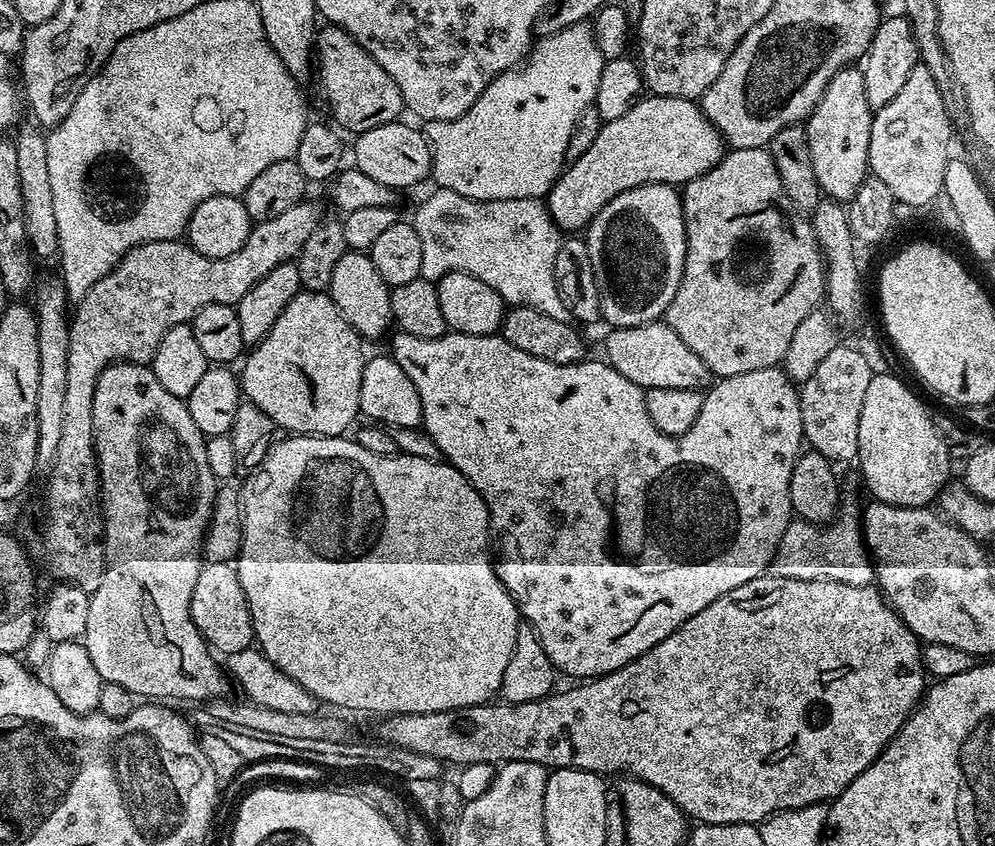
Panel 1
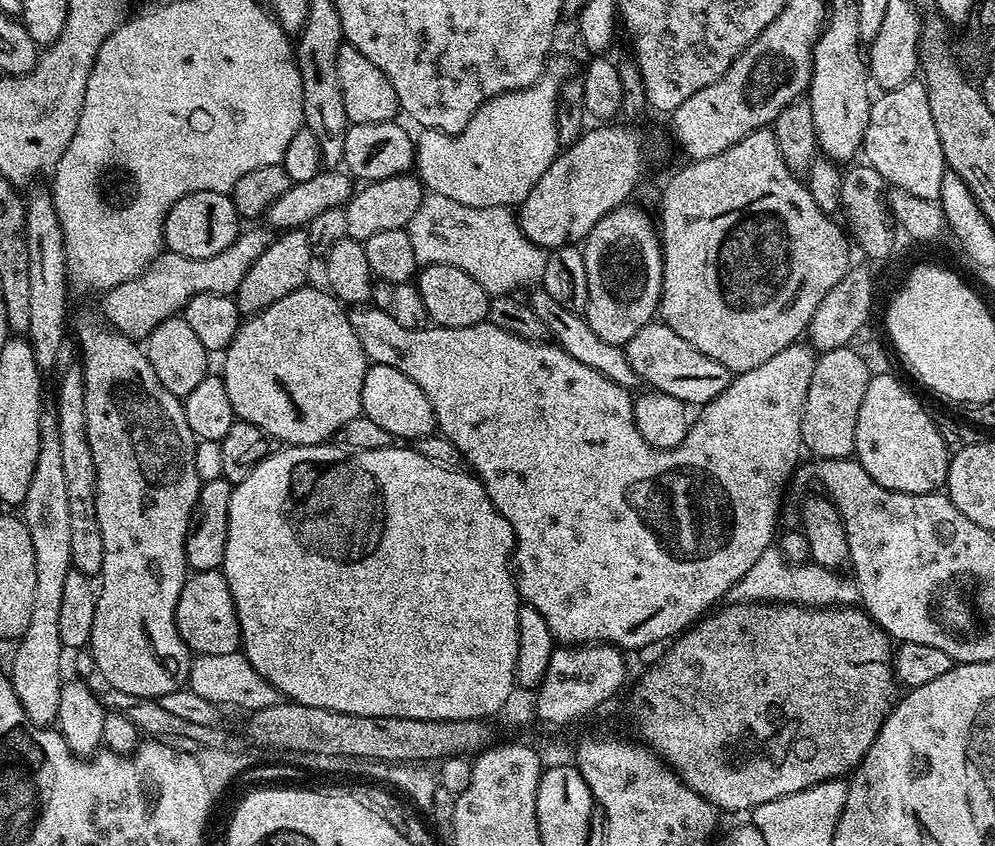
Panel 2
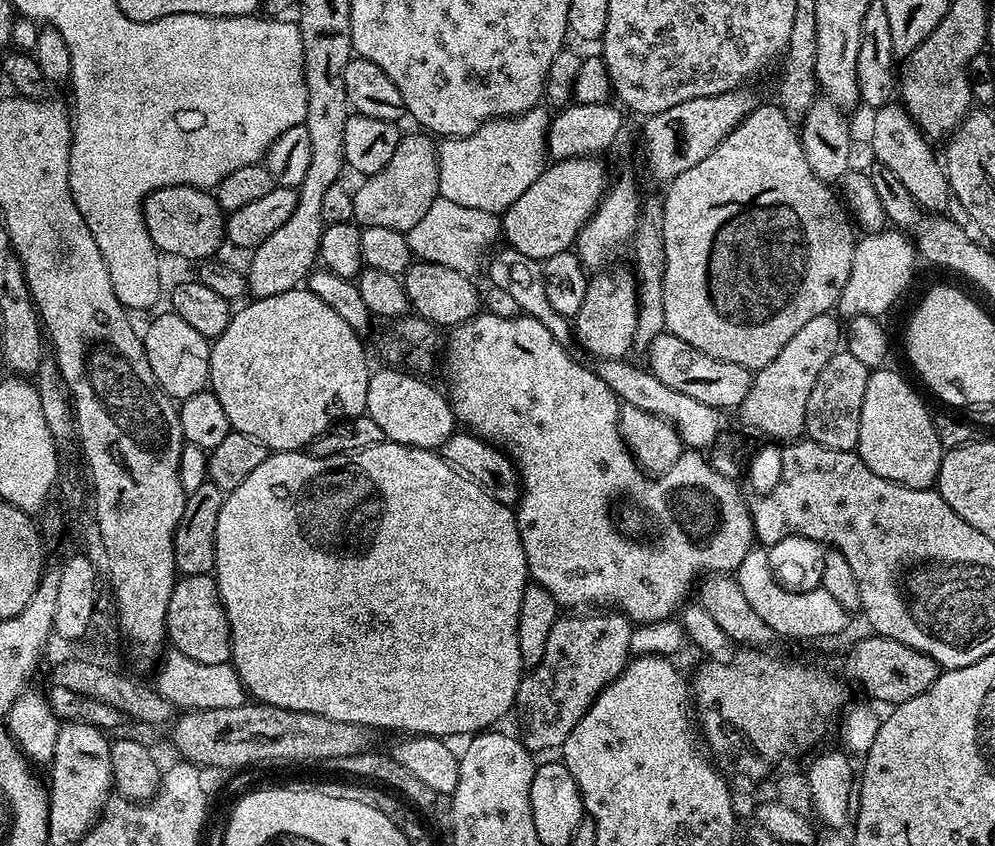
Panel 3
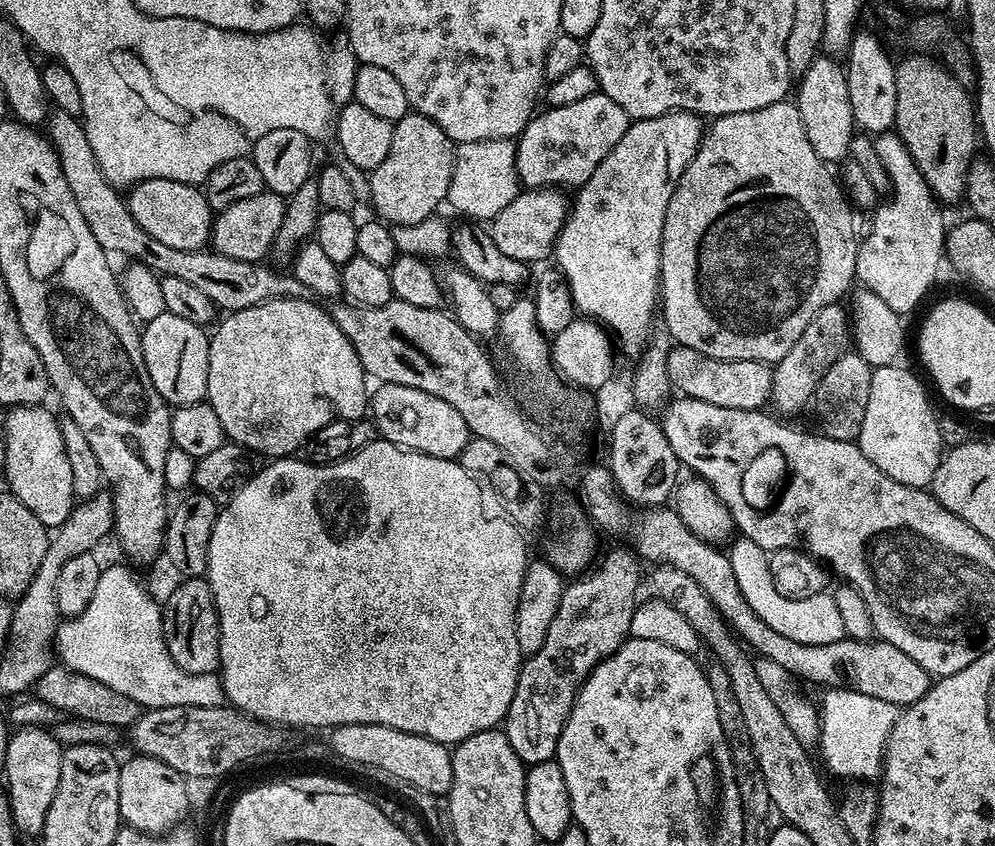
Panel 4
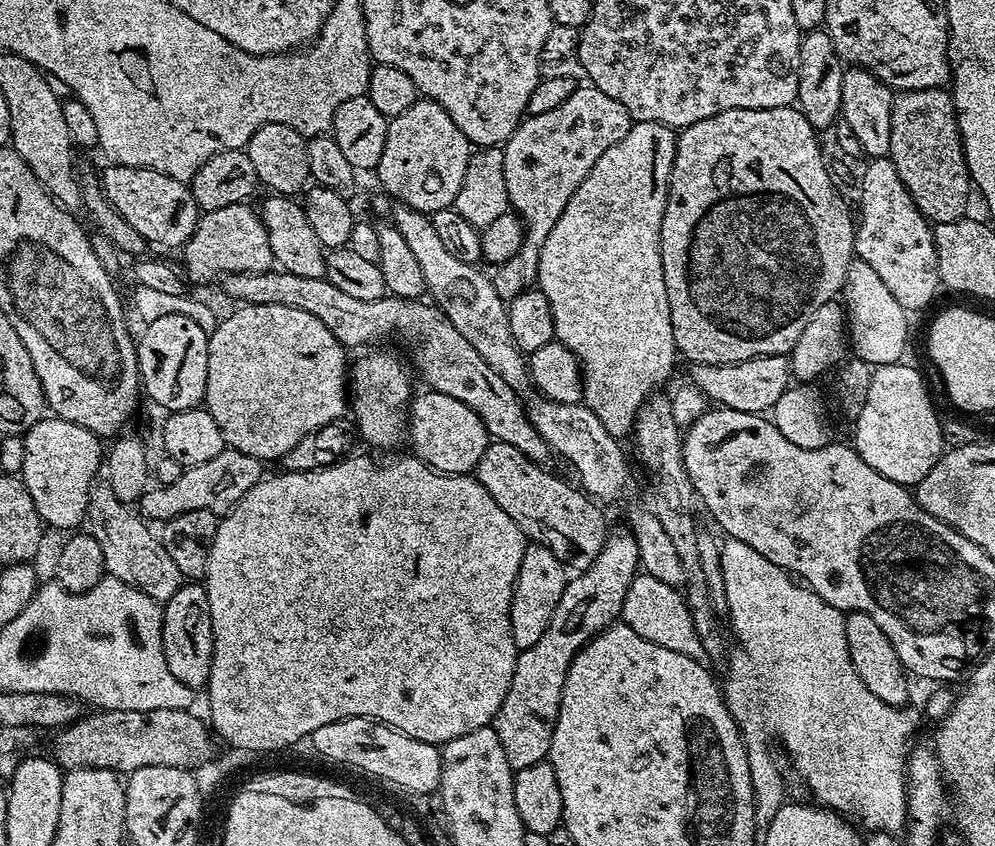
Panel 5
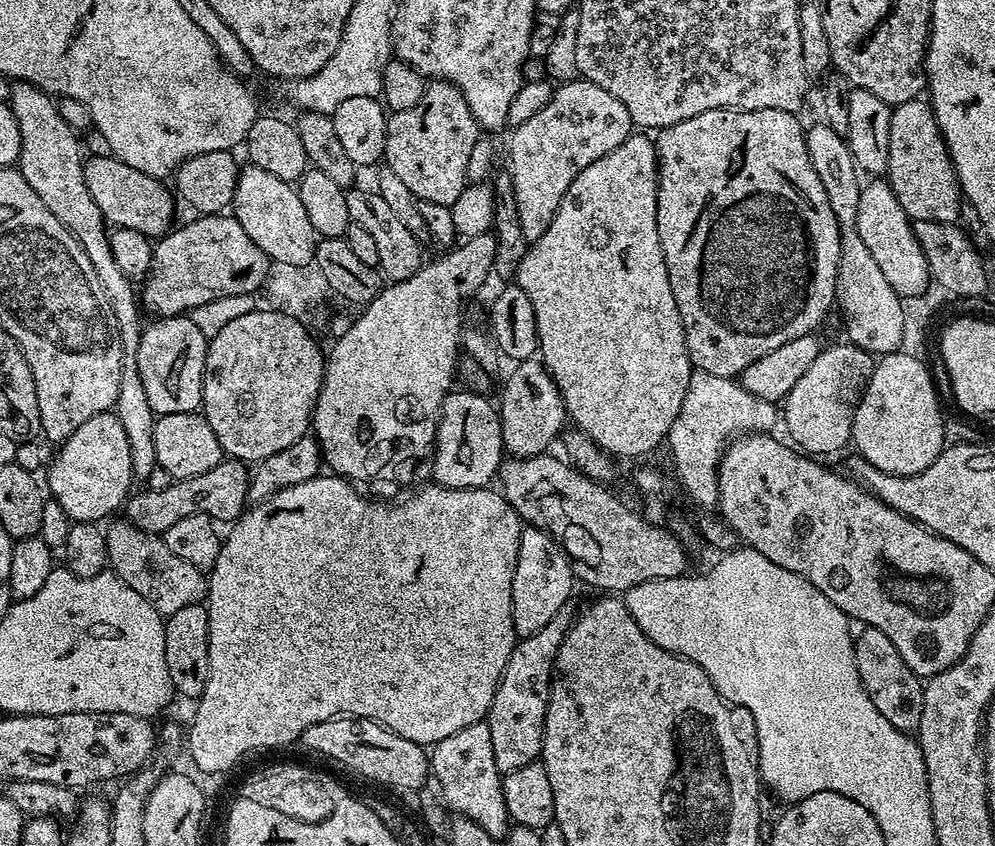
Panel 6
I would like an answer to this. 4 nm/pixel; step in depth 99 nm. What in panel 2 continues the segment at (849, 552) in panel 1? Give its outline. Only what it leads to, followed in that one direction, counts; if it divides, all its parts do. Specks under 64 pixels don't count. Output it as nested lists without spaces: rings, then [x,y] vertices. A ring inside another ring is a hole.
[[[775,547],[767,548],[742,574],[735,591],[740,592],[739,599],[744,602],[779,602],[781,604],[802,604],[805,608],[830,608],[833,606],[852,606],[860,599],[860,590],[851,579],[843,580],[831,568],[820,568],[813,562],[796,564],[793,568],[784,568],[784,556],[776,552]]]

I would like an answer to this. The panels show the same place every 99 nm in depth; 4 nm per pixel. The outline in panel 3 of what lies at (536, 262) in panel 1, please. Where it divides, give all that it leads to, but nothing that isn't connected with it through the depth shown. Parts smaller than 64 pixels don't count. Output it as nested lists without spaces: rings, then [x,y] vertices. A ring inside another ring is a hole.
[[[438,198],[430,206],[430,210],[426,210],[426,215],[406,235],[412,255],[417,261],[450,266],[450,270],[476,274],[479,268],[481,271],[482,261],[497,243],[496,236],[498,240],[501,232],[502,220],[497,213],[470,210],[470,206],[458,206],[458,202]]]

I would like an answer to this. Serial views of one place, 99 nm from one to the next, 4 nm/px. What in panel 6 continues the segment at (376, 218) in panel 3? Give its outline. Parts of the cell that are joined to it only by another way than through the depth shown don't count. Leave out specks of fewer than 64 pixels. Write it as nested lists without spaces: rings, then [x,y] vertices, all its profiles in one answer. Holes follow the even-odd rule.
[[[432,80],[425,87],[422,99],[416,105],[410,106],[410,110],[392,112],[388,116],[384,160],[387,168],[398,174],[398,179],[408,187],[410,194],[416,196],[417,201],[425,200],[450,206],[469,183],[467,163],[470,152],[480,137],[480,123],[474,118],[474,114],[470,114],[470,106],[466,106],[466,98],[460,93],[460,89],[447,80]]]

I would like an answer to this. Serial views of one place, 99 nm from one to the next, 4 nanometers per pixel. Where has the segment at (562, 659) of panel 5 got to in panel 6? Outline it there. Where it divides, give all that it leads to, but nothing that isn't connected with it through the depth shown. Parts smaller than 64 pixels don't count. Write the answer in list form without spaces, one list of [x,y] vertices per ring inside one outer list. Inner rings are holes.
[[[571,607],[558,610],[554,619],[547,626],[542,626],[538,634],[519,637],[510,654],[510,662],[506,662],[506,670],[498,682],[494,702],[486,717],[490,726],[490,738],[494,741],[494,763],[502,774],[522,770],[522,766],[530,766],[541,759],[544,751],[544,723],[552,693],[556,655],[572,627],[573,619]]]

